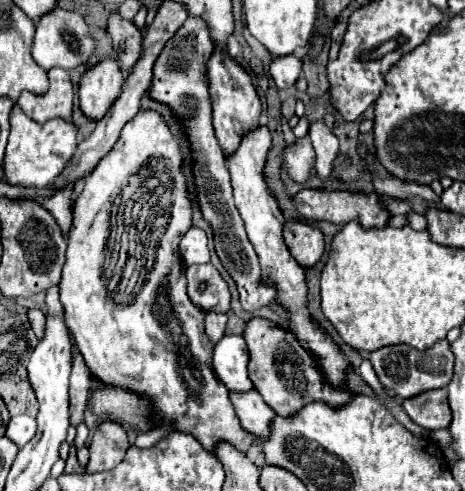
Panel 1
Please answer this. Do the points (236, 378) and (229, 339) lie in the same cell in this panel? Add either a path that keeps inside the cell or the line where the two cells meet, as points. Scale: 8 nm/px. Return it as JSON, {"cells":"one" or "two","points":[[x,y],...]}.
{"cells":"one","points":[[224,372]]}

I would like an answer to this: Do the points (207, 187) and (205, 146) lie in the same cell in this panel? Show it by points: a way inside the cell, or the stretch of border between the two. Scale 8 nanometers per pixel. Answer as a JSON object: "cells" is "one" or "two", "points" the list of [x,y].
{"cells":"one","points":[[206,175]]}

